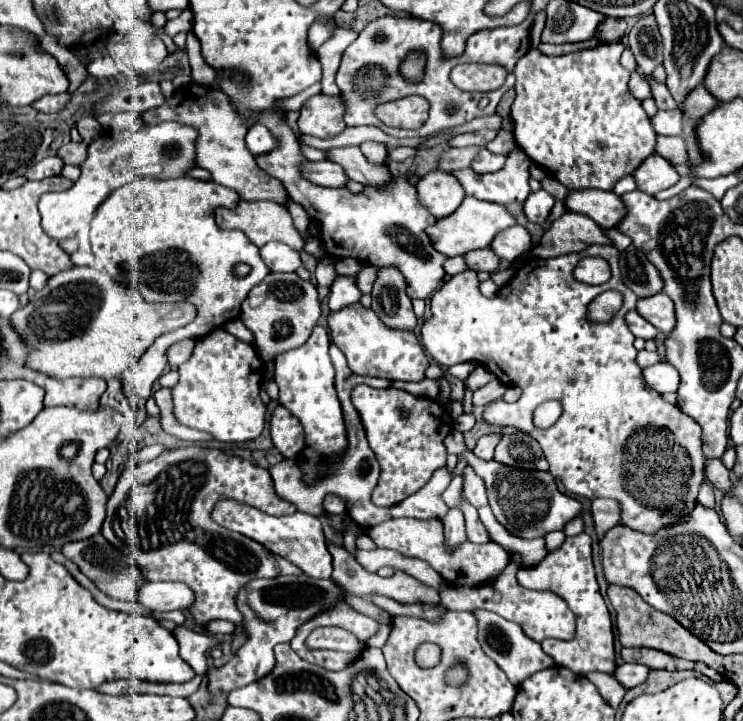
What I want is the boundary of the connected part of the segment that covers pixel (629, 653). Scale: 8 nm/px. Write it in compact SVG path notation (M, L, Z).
M622 648L622 658L624 658L624 662L638 662L652 670L662 670L662 668L666 668L666 670L696 670L696 672L712 678L714 682L724 680L716 670L708 668L702 662L682 660L682 658L670 656L670 654L654 650L654 648Z

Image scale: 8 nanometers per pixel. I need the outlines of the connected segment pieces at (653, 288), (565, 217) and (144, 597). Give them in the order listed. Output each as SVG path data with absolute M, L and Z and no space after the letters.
M628 246L620 254L620 270L624 284L638 298L650 298L664 288L664 280L660 278L660 272L656 272L656 266L652 266L648 256L644 256L642 250L636 250L634 246Z
M566 212L552 222L530 254L536 258L556 258L560 254L582 252L592 244L612 244L612 240L588 216Z
M148 582L140 588L138 602L150 610L170 612L170 610L188 610L194 602L194 594L184 584L172 582Z

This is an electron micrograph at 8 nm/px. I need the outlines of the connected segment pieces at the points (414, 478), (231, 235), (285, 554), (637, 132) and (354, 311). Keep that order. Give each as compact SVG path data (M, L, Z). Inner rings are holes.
M368 386L356 388L352 402L360 414L370 448L380 462L380 478L372 490L372 502L376 506L398 504L418 492L438 468L446 466L448 454L444 438L452 432L452 418L442 404L438 406L430 398L418 398L404 390L374 390ZM402 410L408 410L406 418L402 418ZM400 482L404 482L404 486L400 486Z
M182 176L176 180L134 180L110 194L110 198L104 200L102 206L96 208L92 228L90 228L90 242L94 250L94 268L104 269L110 272L114 280L124 284L136 284L138 290L144 294L148 302L178 302L188 300L198 308L198 316L192 324L166 332L146 350L142 360L136 368L136 384L140 388L142 398L152 396L152 384L160 378L164 372L168 360L166 352L172 344L182 342L186 338L198 340L210 334L212 330L220 328L228 320L234 320L240 316L240 304L248 296L248 292L260 284L262 278L270 272L264 266L264 260L260 258L260 250L240 232L240 230L220 230L214 222L214 208L226 206L232 208L240 202L240 194L236 194L230 188L224 188L216 182L202 182L194 180L190 176ZM236 264L248 264L250 272L248 276L236 276L234 266Z
M222 498L222 502L218 502L212 510L212 520L216 524L224 526L226 530L240 532L240 534L264 544L272 554L290 560L292 564L296 564L308 576L328 578L332 574L332 556L326 548L326 538L324 538L324 532L322 532L322 524L312 514L296 512L292 516L276 518L276 516L268 516L268 514L256 510L254 506L236 502L232 498Z
M610 42L610 44L598 44L596 48L588 48L588 50L580 50L580 52L572 52L572 54L566 54L566 56L544 56L538 48L530 48L522 58L520 62L516 64L516 100L512 104L512 120L516 124L516 130L514 130L514 136L516 136L516 144L526 152L526 156L530 160L534 160L536 164L544 166L552 178L556 178L560 184L564 184L566 188L572 188L572 190L586 190L586 188L596 188L596 190L612 190L614 184L632 174L636 170L636 166L640 166L640 162L644 162L644 158L648 158L654 148L656 148L656 138L658 134L654 132L654 126L648 118L648 114L644 112L642 108L642 102L638 98L632 96L630 88L628 88L628 78L630 78L630 72L626 68L622 68L620 64L620 54L624 52L624 46L620 42Z
M352 304L340 312L332 312L328 326L332 342L344 352L352 372L360 376L378 376L404 382L424 380L424 372L430 362L414 332L392 330L384 326L384 322L380 322L380 318L372 310L366 310L362 304Z

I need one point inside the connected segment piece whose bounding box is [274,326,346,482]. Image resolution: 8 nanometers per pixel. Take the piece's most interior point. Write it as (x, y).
(305, 376)

